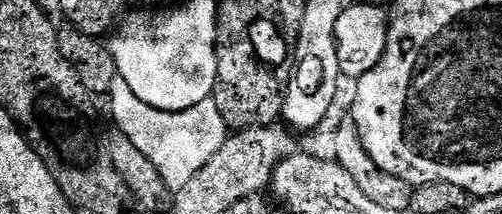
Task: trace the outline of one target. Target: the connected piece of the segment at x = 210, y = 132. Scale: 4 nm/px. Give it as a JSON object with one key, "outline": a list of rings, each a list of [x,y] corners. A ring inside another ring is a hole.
{"outline":[[[116,78],[110,92],[112,99],[112,115],[125,135],[127,142],[136,147],[158,169],[162,181],[169,189],[177,189],[186,185],[194,173],[198,173],[222,149],[228,140],[230,128],[222,117],[215,98],[204,99],[185,111],[159,111],[134,97],[134,93],[126,85],[126,81]]]}

